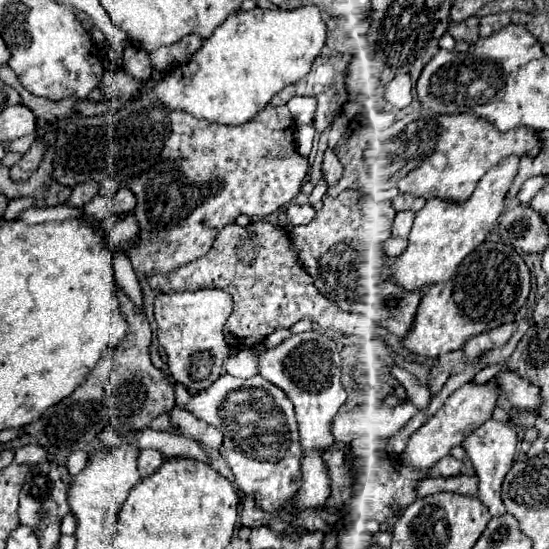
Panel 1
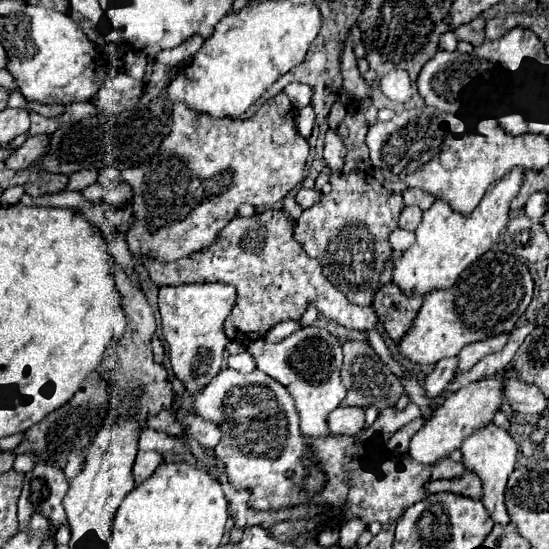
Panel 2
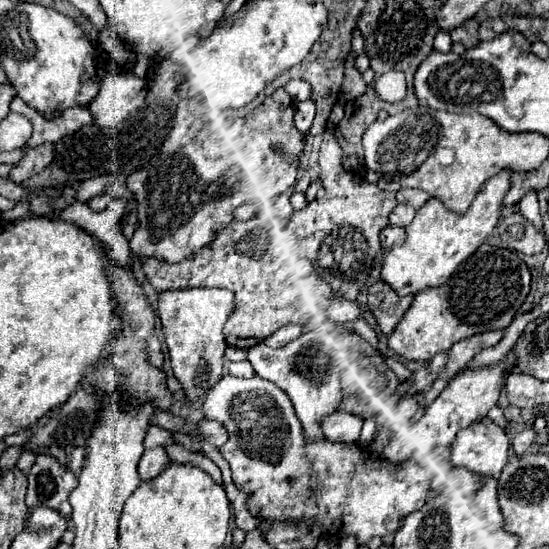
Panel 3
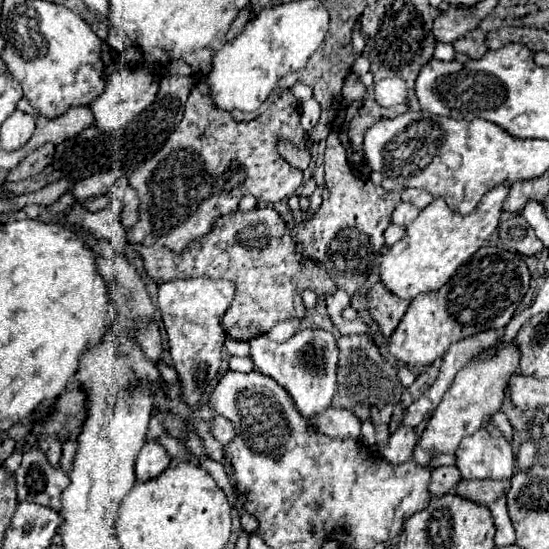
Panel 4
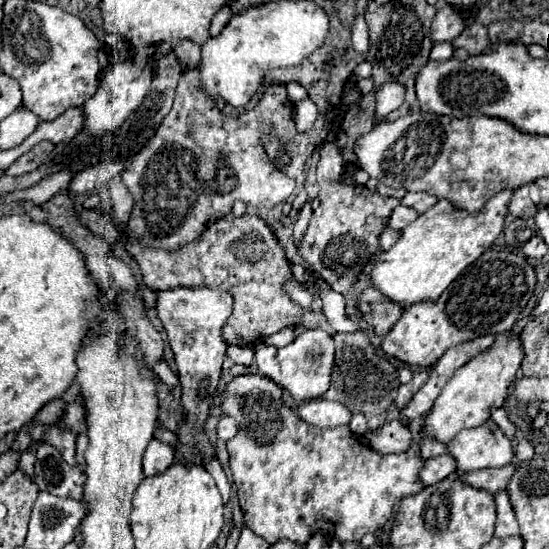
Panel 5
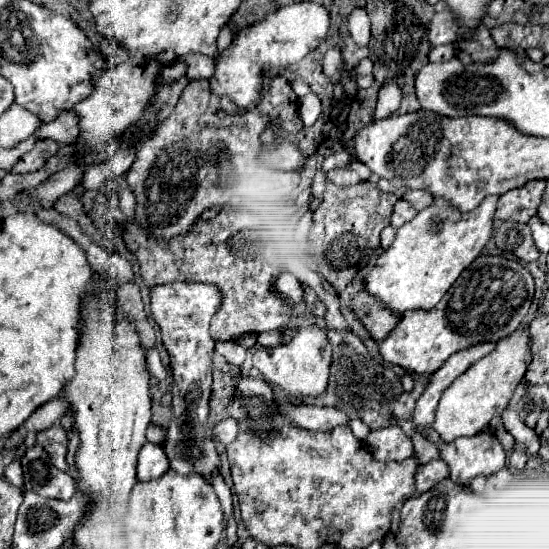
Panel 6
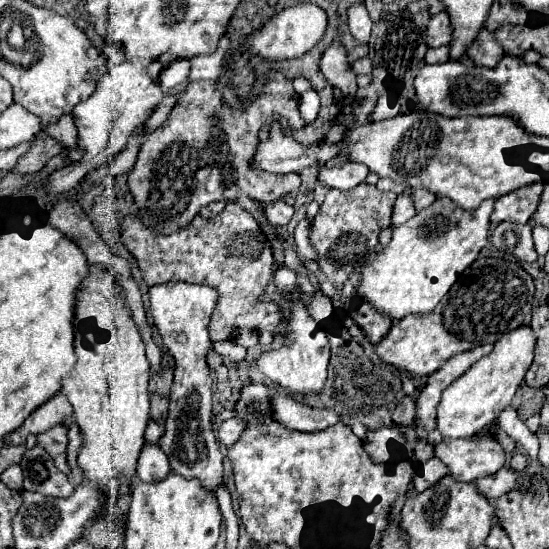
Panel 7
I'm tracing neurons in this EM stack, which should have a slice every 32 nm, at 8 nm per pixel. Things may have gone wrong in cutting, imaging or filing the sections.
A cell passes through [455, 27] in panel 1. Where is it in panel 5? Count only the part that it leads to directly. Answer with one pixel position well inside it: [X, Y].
[474, 38]

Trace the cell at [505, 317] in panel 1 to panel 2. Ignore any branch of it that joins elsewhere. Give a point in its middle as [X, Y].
[490, 298]

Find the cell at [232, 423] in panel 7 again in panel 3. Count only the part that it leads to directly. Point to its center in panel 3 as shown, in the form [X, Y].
[212, 432]

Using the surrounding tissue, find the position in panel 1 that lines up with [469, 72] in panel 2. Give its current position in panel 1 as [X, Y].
[465, 72]

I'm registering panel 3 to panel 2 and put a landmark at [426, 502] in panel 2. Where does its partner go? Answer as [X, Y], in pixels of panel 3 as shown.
[424, 511]

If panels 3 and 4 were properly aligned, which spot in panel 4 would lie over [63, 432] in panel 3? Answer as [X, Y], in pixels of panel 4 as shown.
[57, 426]

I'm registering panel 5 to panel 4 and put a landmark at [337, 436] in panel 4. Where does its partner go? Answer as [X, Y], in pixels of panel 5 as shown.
[329, 427]

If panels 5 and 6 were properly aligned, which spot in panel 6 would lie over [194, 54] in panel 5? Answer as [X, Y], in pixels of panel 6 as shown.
[200, 63]

